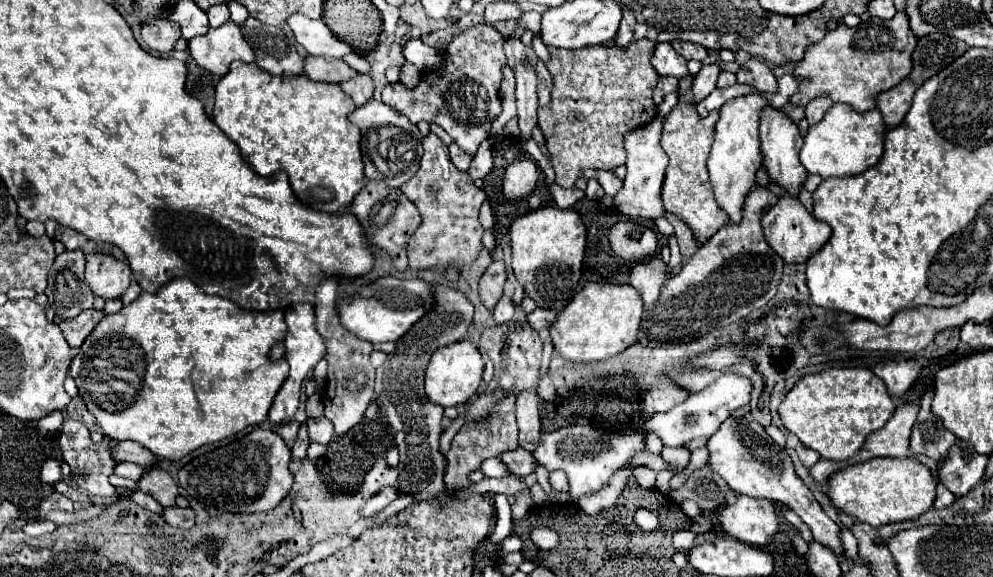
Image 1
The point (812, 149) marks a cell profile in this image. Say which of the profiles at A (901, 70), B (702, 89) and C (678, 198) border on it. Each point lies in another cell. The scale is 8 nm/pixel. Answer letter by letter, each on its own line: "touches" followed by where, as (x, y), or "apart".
A: touches (852, 107)
B: apart
C: apart

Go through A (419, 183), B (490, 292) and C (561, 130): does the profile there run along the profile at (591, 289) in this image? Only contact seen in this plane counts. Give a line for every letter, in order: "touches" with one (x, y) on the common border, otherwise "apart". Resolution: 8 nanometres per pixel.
A: apart
B: apart
C: apart

